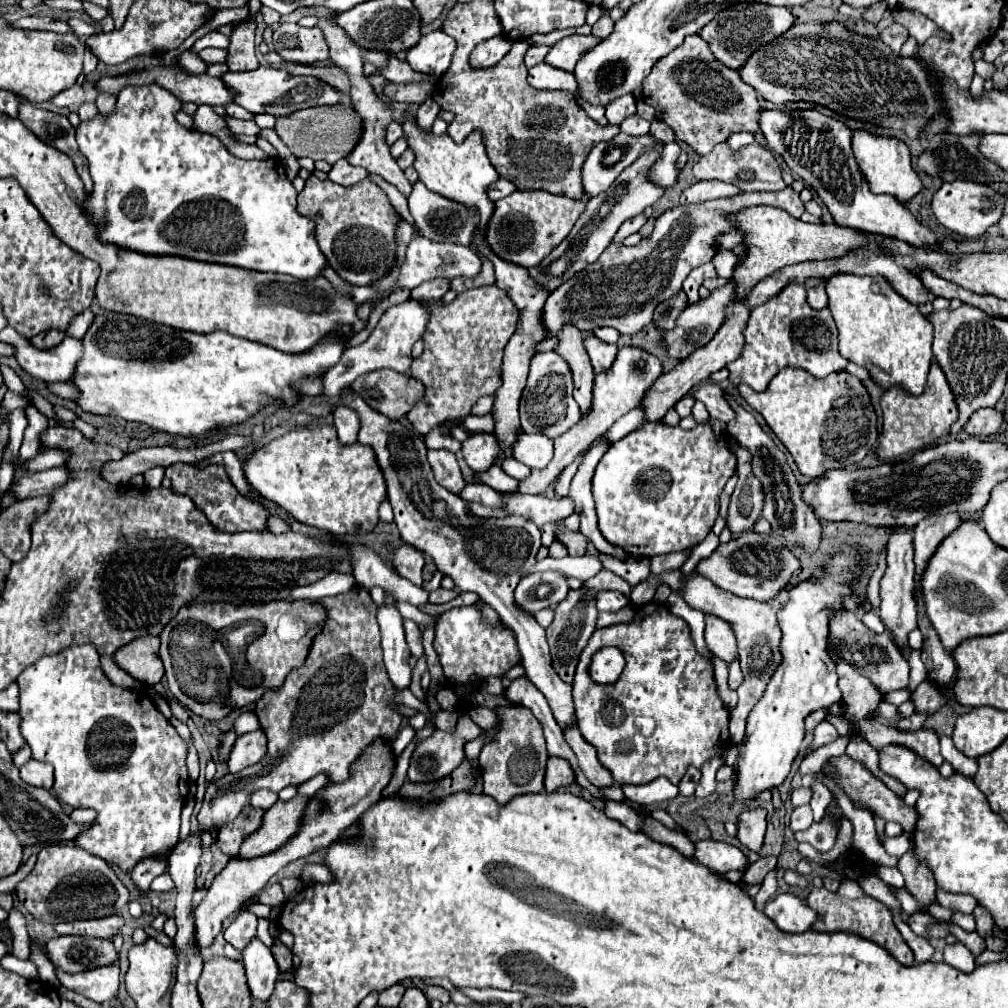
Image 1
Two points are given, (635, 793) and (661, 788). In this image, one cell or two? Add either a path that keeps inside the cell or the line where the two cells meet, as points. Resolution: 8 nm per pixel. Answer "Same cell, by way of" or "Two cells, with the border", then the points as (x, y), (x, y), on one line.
Same cell, by way of (648, 791)

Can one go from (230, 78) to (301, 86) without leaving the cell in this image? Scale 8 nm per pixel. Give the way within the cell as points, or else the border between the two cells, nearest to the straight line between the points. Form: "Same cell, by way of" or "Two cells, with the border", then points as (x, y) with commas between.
Same cell, by way of (289, 85), (302, 83)

